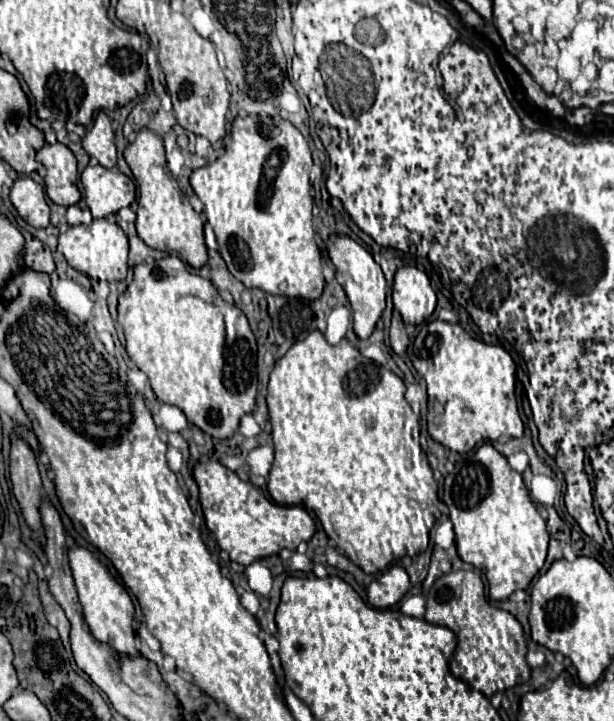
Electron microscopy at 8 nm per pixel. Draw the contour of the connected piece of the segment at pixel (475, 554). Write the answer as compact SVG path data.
M482 444L446 476L442 500L450 510L458 554L486 574L490 600L506 600L516 590L526 590L544 566L550 534L528 496L522 476L510 468L506 458L492 444Z

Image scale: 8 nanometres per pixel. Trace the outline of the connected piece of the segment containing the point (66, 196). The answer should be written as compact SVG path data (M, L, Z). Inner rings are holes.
M60 142L44 144L38 152L38 162L46 166L46 194L54 204L60 206L74 206L81 200L78 190L77 159L74 154Z

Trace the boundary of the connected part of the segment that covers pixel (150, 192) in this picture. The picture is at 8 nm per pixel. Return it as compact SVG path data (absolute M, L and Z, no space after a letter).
M144 128L138 132L136 140L124 150L124 158L134 174L134 180L140 193L138 212L136 212L138 236L150 248L160 250L160 252L174 252L174 254L182 256L192 268L196 268L196 270L202 268L208 262L202 220L194 212L188 198L182 194L174 176L170 174L166 158L164 158L162 140Z

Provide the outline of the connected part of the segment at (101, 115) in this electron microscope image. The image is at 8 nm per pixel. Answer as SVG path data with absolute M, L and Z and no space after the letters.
M103 110L96 114L92 126L88 128L88 132L82 140L82 148L90 156L94 156L104 168L116 166L117 148L114 146L114 130L112 130L110 118Z

